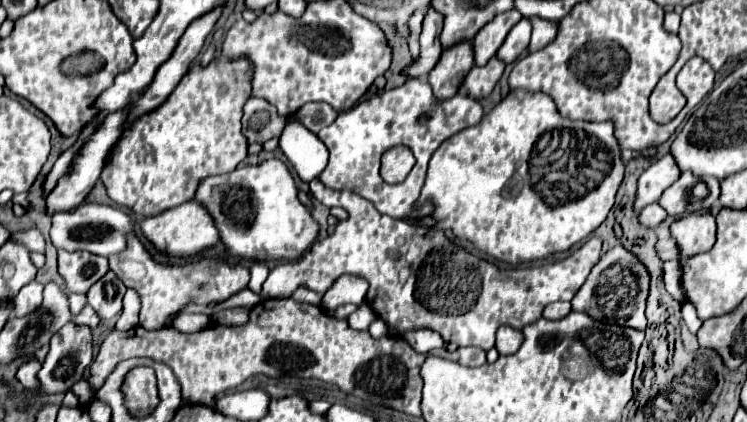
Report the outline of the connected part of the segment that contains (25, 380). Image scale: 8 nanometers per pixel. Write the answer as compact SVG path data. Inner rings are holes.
M33 358L33 360L29 360L29 362L25 362L25 364L19 366L15 378L17 378L25 388L31 390L33 386L37 386L37 370L39 370L39 368L41 368L41 362L39 362L37 358Z

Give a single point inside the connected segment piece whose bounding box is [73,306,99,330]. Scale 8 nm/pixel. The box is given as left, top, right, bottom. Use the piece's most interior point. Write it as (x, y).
(86, 317)

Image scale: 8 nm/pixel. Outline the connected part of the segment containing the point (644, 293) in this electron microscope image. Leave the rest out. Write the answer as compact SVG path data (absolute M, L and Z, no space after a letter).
M623 246L609 248L599 262L593 266L587 282L579 288L575 298L571 300L573 310L589 314L593 320L619 324L635 330L645 330L645 302L649 296L649 270L647 266Z

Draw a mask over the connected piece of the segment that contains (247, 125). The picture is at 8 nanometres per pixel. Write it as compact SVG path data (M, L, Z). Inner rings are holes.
M249 98L243 106L243 134L249 142L263 144L265 140L273 136L281 136L285 128L285 118L269 106L269 102L263 102L261 98Z

